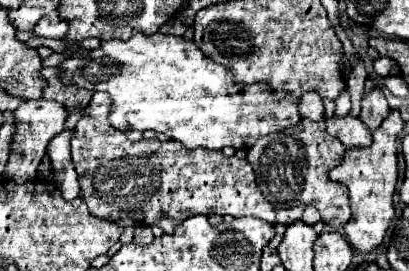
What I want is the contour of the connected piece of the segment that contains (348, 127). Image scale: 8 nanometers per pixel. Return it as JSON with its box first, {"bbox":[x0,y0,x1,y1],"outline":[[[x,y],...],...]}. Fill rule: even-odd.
{"bbox":[325,116,371,148],"outline":[[[331,116],[325,120],[327,132],[331,136],[337,136],[347,148],[353,146],[367,146],[371,144],[371,130],[359,120],[359,116]]]}

